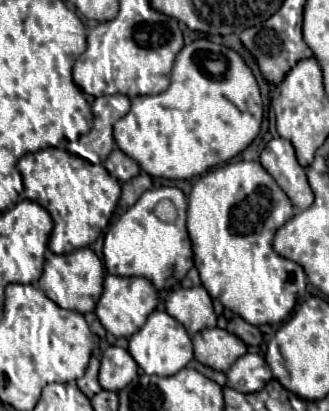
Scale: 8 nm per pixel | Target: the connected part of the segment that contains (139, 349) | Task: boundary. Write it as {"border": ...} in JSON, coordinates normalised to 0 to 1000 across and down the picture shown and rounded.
{"border":[[[462,757],[450,766],[450,781],[395,820],[395,864],[413,873],[426,898],[450,912],[529,912],[535,903],[559,898],[584,864],[584,825],[571,820],[553,786],[523,776],[505,757]]]}

